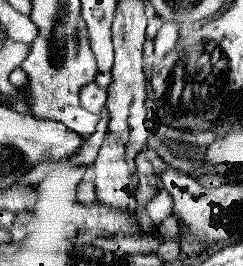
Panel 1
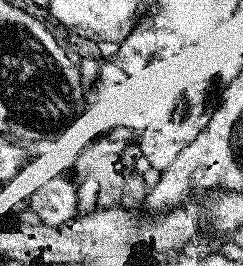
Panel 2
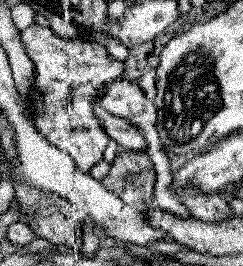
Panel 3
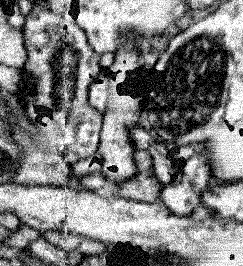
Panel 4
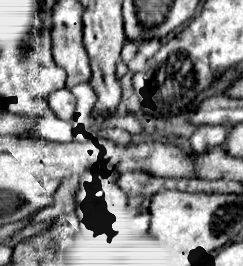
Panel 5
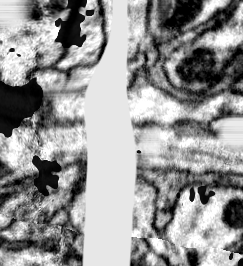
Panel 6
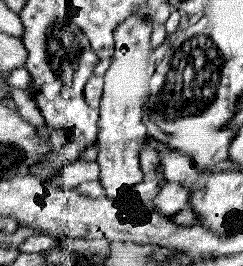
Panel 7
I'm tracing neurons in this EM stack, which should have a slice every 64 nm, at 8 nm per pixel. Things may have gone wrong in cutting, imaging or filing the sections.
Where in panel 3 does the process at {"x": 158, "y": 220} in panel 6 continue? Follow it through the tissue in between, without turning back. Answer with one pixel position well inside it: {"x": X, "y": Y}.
{"x": 205, "y": 208}

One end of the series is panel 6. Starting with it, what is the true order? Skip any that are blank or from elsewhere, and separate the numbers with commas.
6, 5, 1, 7, 4, 2, 3

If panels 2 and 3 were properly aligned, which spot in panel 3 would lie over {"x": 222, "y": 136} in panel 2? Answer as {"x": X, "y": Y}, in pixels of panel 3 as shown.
{"x": 18, "y": 143}

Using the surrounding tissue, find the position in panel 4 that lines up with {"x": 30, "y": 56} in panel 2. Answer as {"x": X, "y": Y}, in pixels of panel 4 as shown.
{"x": 184, "y": 69}

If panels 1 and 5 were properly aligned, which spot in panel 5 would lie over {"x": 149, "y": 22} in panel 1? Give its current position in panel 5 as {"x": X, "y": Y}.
{"x": 125, "y": 34}

